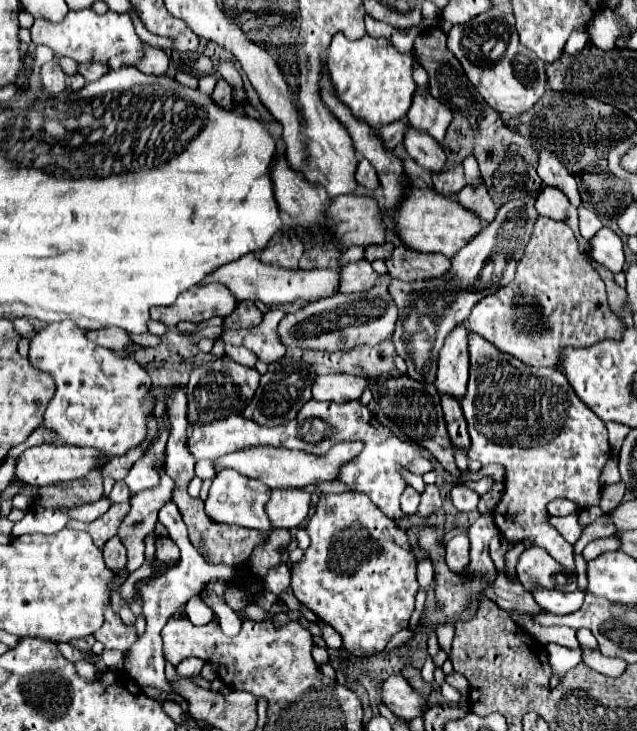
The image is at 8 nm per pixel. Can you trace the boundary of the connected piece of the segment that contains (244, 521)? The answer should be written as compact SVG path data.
M231 468L221 470L211 484L209 496L205 500L205 514L219 524L239 524L245 528L257 528L267 534L273 532L269 518L265 516L265 504L271 498L271 488L261 484L259 480L249 480L247 476L241 476L239 472L233 472Z

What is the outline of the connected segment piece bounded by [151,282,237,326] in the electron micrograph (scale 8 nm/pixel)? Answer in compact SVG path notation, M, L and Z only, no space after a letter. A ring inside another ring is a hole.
M205 284L193 286L181 292L171 306L157 306L153 308L153 318L159 318L167 326L175 326L179 322L193 322L201 324L215 316L223 318L233 312L237 306L235 296L223 284Z

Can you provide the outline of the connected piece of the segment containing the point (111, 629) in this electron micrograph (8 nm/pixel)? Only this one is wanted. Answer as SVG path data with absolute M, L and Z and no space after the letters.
M113 610L105 612L105 622L103 626L93 634L105 648L113 648L113 650L127 650L133 640L137 640L135 628L129 628L121 622L119 616L113 614Z

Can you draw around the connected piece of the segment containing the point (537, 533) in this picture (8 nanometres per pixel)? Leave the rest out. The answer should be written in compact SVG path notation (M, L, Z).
M469 334L469 354L471 354L471 372L469 388L461 400L465 418L469 420L471 448L467 456L479 462L499 462L507 468L505 474L505 492L499 506L495 508L495 526L509 542L521 542L525 538L533 540L535 546L545 548L559 564L569 572L575 572L573 566L573 546L547 524L547 502L555 498L569 498L581 508L597 506L601 494L599 474L609 460L609 442L607 428L601 418L595 416L573 392L565 374L559 368L535 368L519 362L517 358L499 352L477 334Z

